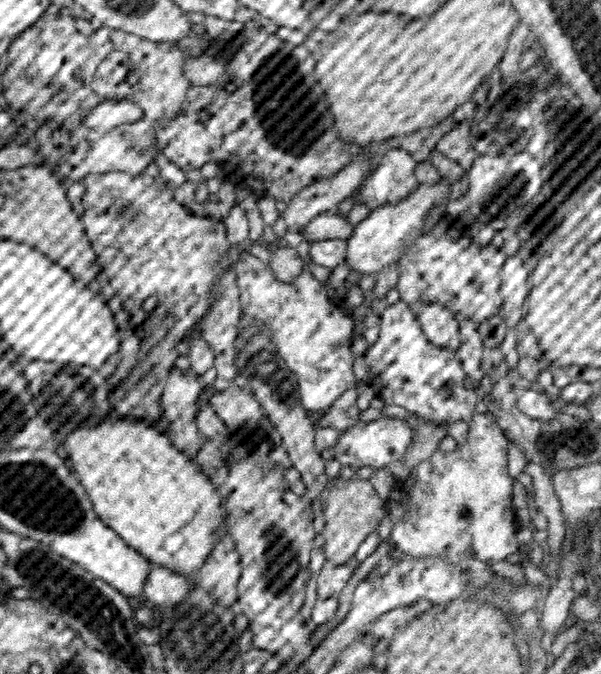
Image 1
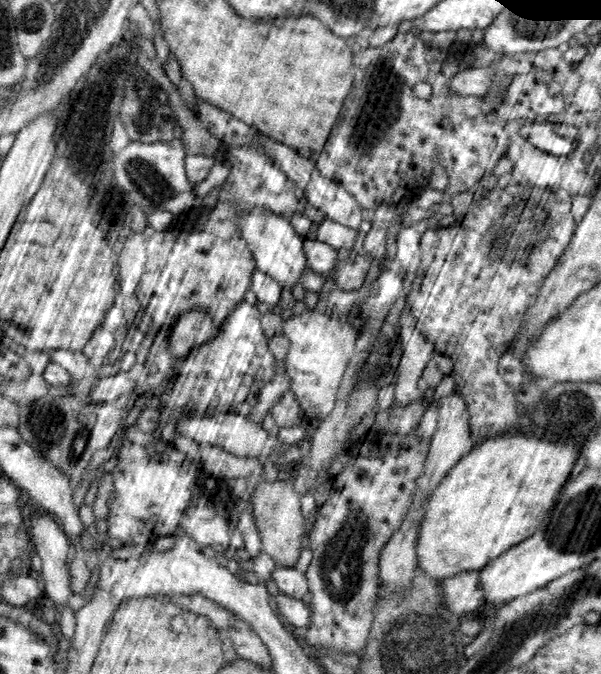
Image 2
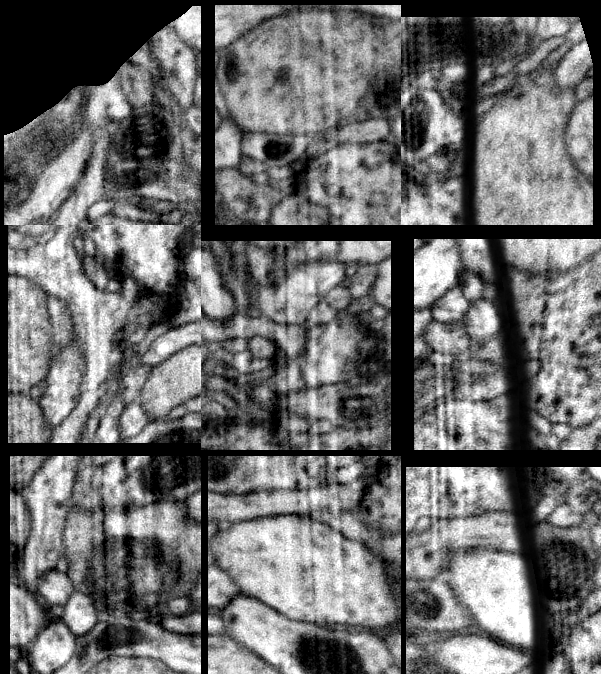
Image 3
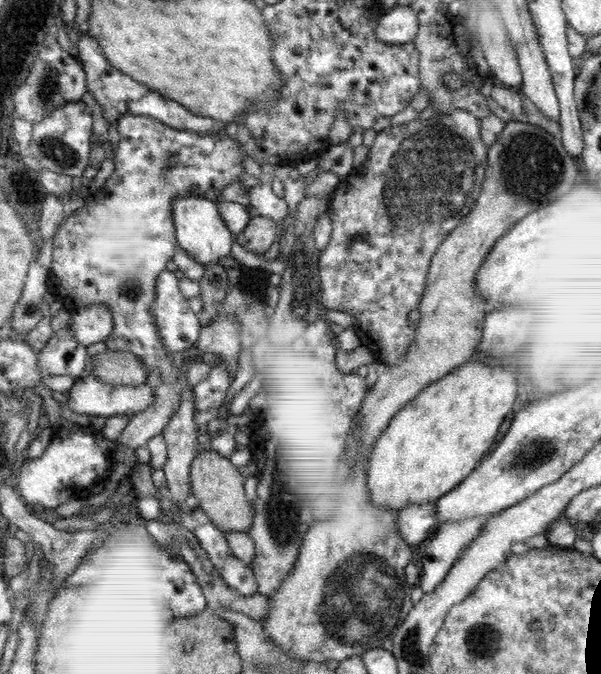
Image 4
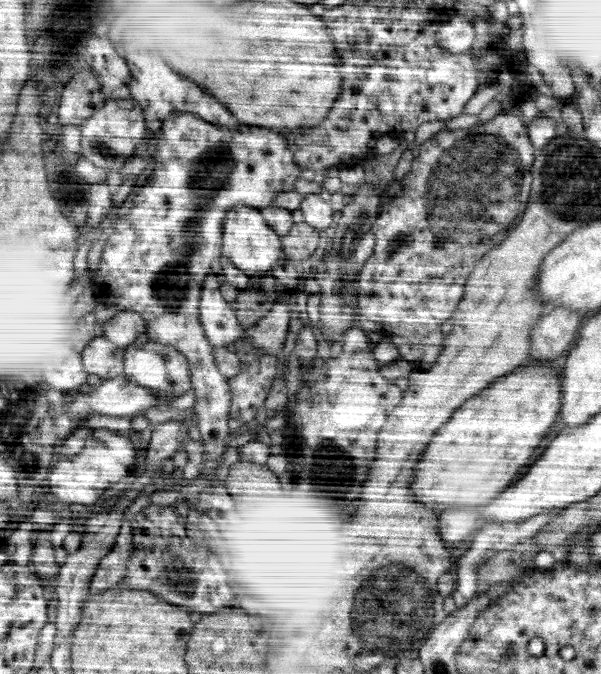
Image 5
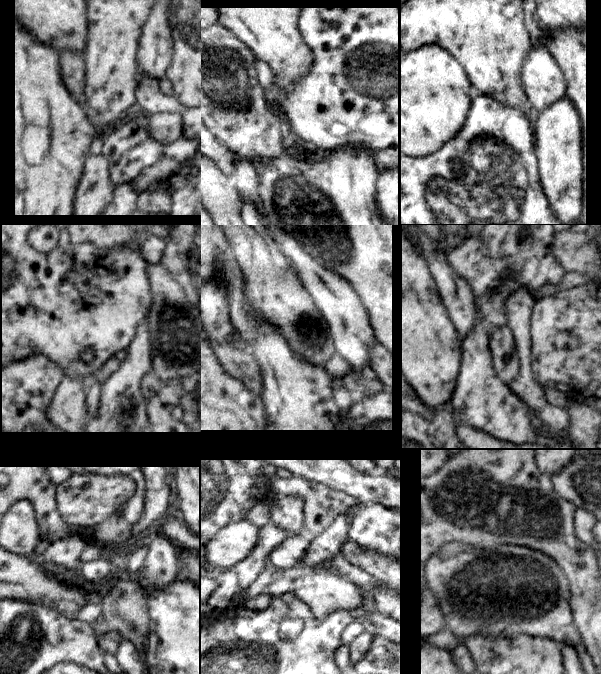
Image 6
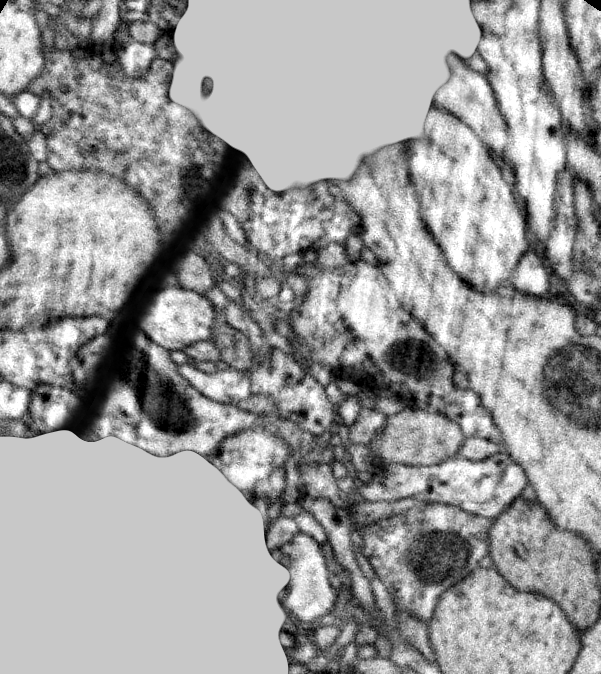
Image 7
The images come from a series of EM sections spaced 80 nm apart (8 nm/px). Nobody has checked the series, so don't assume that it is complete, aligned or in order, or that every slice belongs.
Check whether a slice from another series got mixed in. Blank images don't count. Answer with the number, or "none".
6

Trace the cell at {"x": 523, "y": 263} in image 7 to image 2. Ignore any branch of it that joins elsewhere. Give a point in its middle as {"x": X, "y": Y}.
{"x": 463, "y": 594}

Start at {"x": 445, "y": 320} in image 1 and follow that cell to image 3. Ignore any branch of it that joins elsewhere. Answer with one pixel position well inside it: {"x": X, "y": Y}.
{"x": 294, "y": 216}

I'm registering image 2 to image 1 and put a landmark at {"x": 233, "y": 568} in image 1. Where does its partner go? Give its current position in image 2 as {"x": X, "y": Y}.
{"x": 385, "y": 576}

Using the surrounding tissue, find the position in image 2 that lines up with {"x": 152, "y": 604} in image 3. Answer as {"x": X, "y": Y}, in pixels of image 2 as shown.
{"x": 456, "y": 647}

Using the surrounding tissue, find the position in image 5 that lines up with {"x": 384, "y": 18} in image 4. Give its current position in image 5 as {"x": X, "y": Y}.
{"x": 435, "y": 28}

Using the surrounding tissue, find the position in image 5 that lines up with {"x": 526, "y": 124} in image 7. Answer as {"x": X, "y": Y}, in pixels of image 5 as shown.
{"x": 594, "y": 450}

